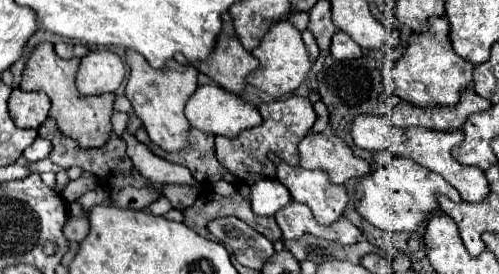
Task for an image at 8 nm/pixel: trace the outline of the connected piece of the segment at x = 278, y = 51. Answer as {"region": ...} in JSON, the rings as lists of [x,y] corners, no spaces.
{"region":[[[278,21],[274,23],[266,37],[260,41],[260,45],[252,51],[252,55],[258,59],[260,67],[248,75],[248,83],[268,95],[272,95],[274,99],[280,99],[282,95],[288,95],[292,91],[298,89],[298,85],[302,85],[312,69],[312,63],[308,59],[308,51],[306,45],[302,41],[300,31],[290,25],[288,21]]]}

